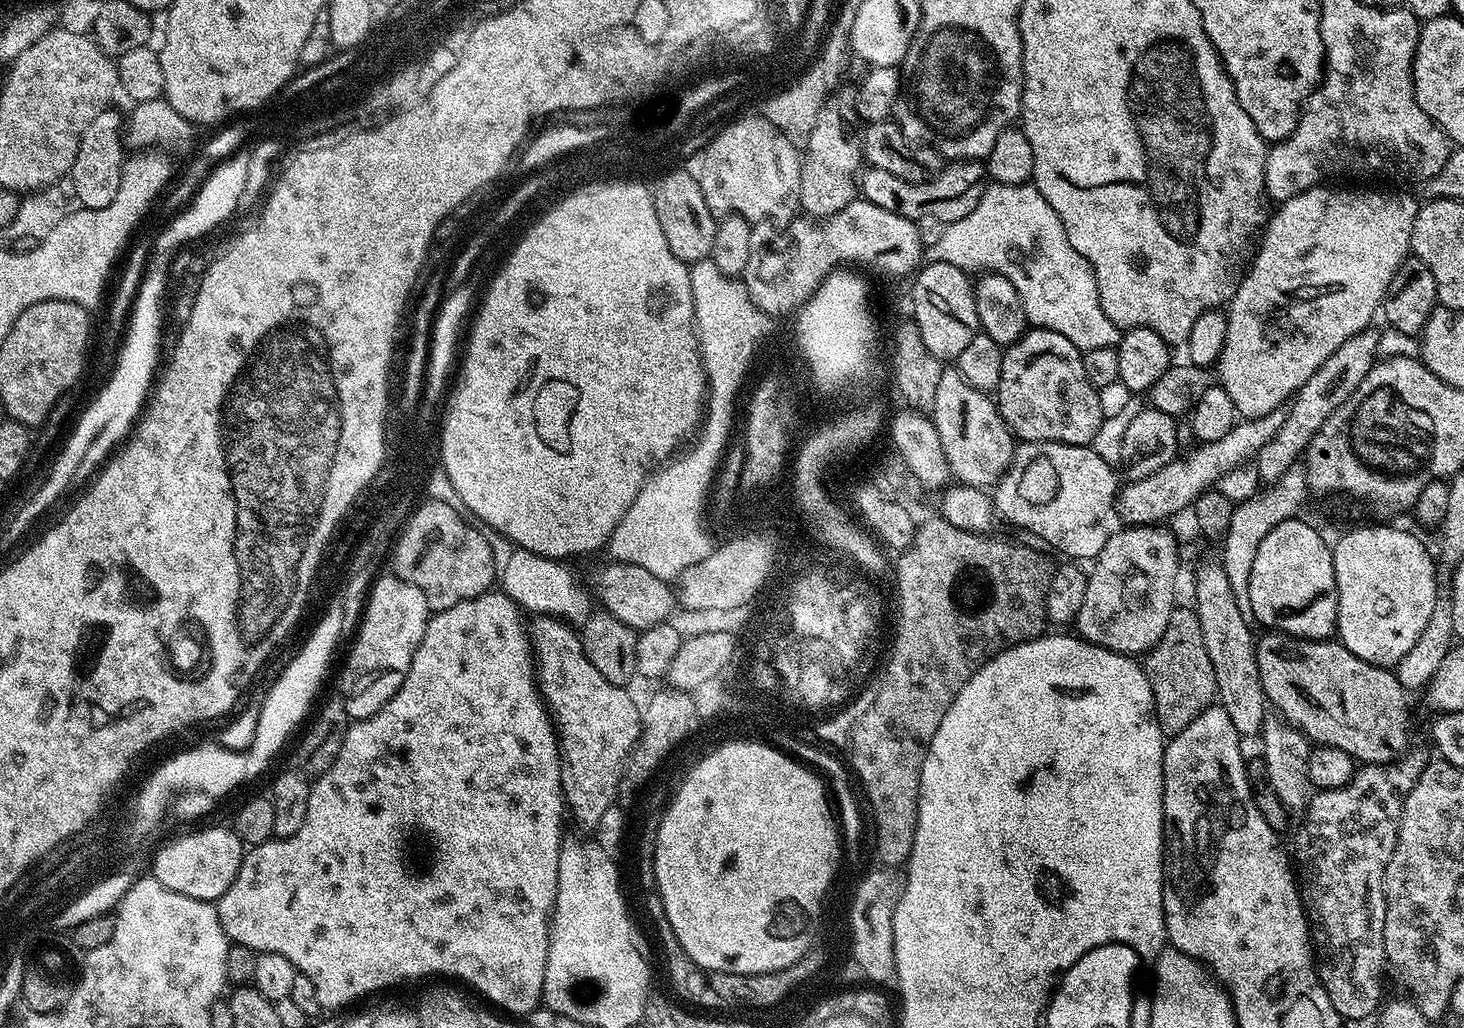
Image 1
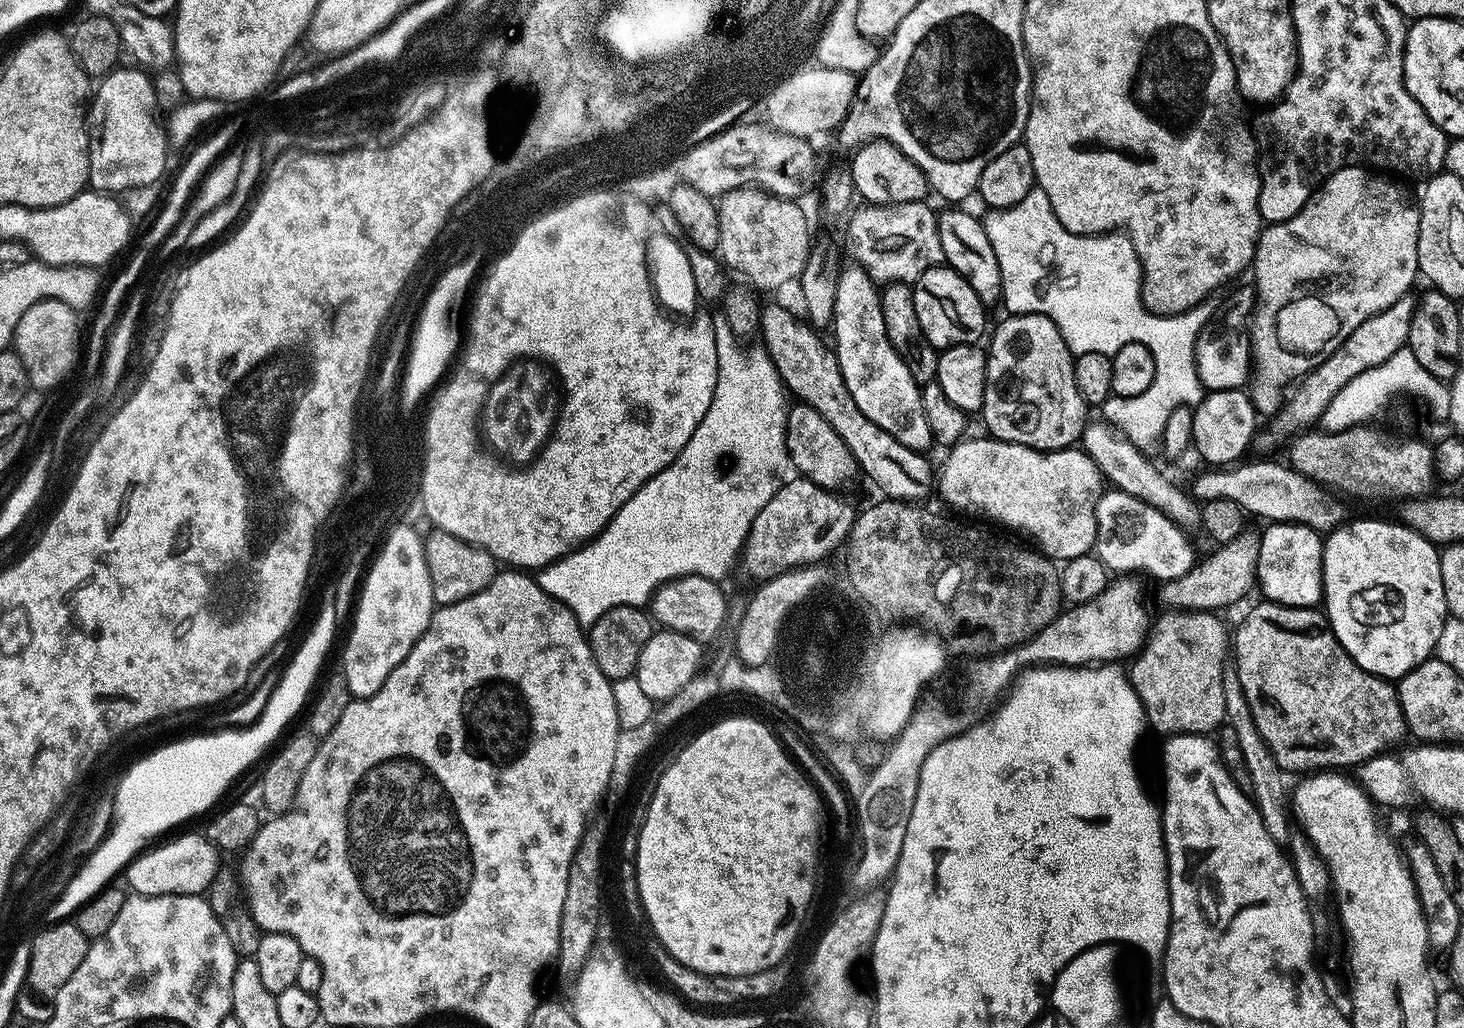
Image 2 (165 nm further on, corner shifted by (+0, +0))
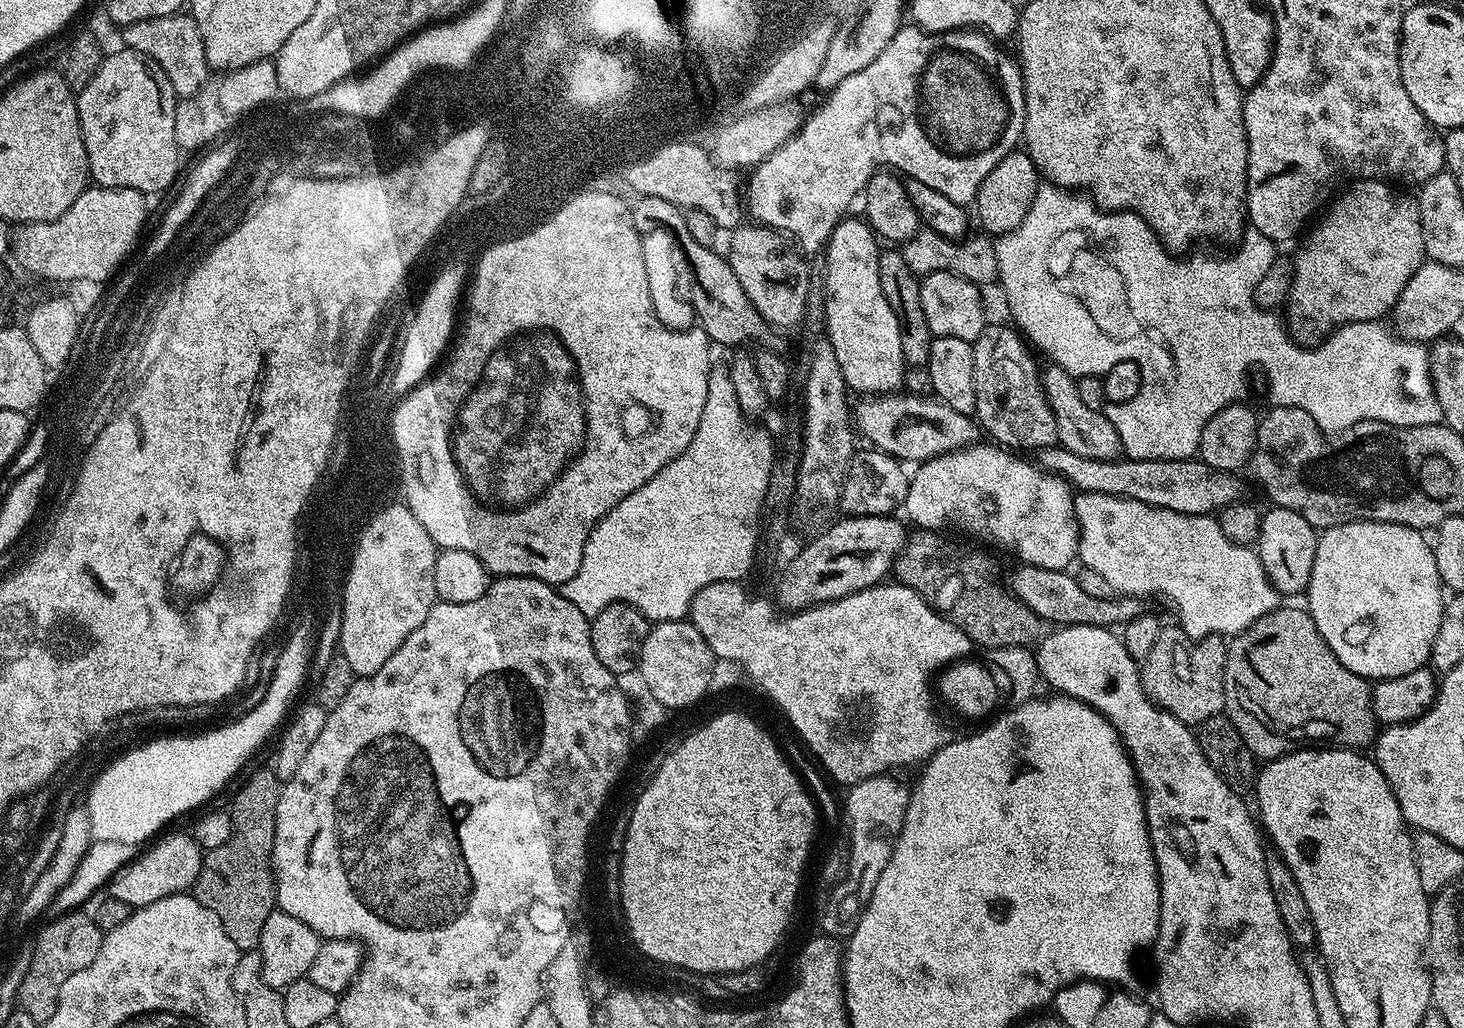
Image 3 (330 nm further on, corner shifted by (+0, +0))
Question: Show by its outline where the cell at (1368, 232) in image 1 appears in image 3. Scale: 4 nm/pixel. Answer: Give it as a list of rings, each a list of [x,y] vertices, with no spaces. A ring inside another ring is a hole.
[[[1358,180],[1349,188],[1352,188],[1349,192],[1341,191],[1331,201],[1330,207],[1319,217],[1320,225],[1305,238],[1304,245],[1294,255],[1292,289],[1286,301],[1289,316],[1286,327],[1298,344],[1322,344],[1344,324],[1387,317],[1406,282],[1414,278],[1414,270],[1426,262],[1420,206],[1413,197],[1412,200],[1408,196],[1396,197],[1392,193],[1393,185],[1382,180]]]

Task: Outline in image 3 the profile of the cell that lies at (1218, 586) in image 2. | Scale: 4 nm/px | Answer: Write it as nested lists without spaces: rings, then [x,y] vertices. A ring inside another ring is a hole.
[[[1033,564],[1019,566],[1006,579],[1006,587],[1013,596],[1020,599],[1023,604],[1041,621],[1052,623],[1052,626],[1098,626],[1099,628],[1115,629],[1134,622],[1134,618],[1145,615],[1145,601],[1138,596],[1114,595],[1110,598],[1094,598],[1085,594],[1082,586],[1078,586],[1075,575],[1068,570],[1046,570]]]

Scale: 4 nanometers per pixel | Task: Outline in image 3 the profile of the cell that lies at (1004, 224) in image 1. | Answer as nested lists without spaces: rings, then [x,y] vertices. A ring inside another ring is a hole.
[[[1041,183],[1040,188],[1034,194],[1034,202],[1030,206],[1030,214],[1022,218],[1022,226],[1007,232],[1005,236],[995,241],[996,257],[998,258],[999,287],[1004,287],[1004,300],[1008,303],[1008,312],[1012,315],[1011,323],[1033,345],[1037,344],[1042,351],[1048,352],[1048,360],[1059,361],[1060,352],[1088,352],[1092,348],[1092,340],[1108,340],[1104,348],[1114,354],[1116,360],[1132,360],[1140,367],[1142,374],[1142,386],[1134,398],[1125,404],[1117,404],[1107,409],[1108,420],[1118,430],[1120,439],[1120,451],[1130,460],[1190,460],[1200,451],[1200,439],[1202,430],[1218,410],[1222,410],[1231,404],[1239,404],[1245,399],[1244,387],[1248,384],[1248,371],[1251,368],[1261,368],[1268,375],[1268,396],[1273,405],[1282,408],[1301,408],[1314,418],[1314,422],[1326,434],[1344,432],[1350,426],[1354,426],[1363,420],[1377,420],[1386,422],[1390,426],[1426,426],[1427,424],[1439,424],[1440,407],[1438,398],[1434,394],[1434,386],[1430,378],[1430,366],[1428,365],[1428,348],[1423,343],[1414,340],[1403,340],[1396,335],[1391,327],[1388,328],[1380,320],[1367,320],[1366,322],[1354,322],[1344,324],[1337,328],[1331,336],[1322,344],[1312,347],[1296,343],[1292,333],[1288,331],[1285,321],[1276,317],[1277,313],[1272,310],[1259,308],[1254,298],[1254,292],[1258,282],[1262,282],[1266,270],[1278,259],[1277,245],[1270,238],[1266,238],[1257,228],[1245,227],[1236,248],[1229,256],[1207,256],[1204,252],[1193,251],[1191,254],[1176,255],[1168,251],[1164,244],[1154,234],[1154,230],[1140,216],[1132,212],[1106,212],[1087,195],[1076,190],[1057,188],[1054,184]]]

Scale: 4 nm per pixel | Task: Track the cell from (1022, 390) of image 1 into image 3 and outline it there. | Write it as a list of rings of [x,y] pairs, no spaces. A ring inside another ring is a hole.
[[[985,327],[984,333],[973,343],[975,419],[983,431],[985,428],[996,439],[993,441],[997,445],[1009,450],[1053,447],[1057,443],[1056,423],[1040,384],[1041,373],[1038,368],[1036,372],[1036,364],[1028,353],[1029,345],[1011,327],[1008,328]]]

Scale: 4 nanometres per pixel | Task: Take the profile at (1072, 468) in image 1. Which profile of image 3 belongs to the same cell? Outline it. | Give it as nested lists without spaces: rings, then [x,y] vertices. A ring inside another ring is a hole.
[[[972,446],[967,450],[953,452],[950,456],[941,456],[938,460],[926,460],[919,465],[920,468],[915,473],[911,473],[908,489],[906,490],[906,498],[902,505],[902,512],[905,512],[910,519],[916,523],[915,527],[920,530],[929,532],[940,532],[948,530],[944,528],[960,527],[962,531],[969,532],[972,536],[981,536],[982,539],[992,539],[1000,548],[1005,548],[1008,552],[1013,552],[1016,556],[1021,556],[1024,564],[1033,564],[1039,568],[1046,570],[1064,570],[1069,567],[1071,560],[1077,559],[1080,551],[1080,527],[1076,521],[1076,511],[1072,505],[1074,499],[1073,489],[1064,480],[1057,480],[1056,477],[1047,475],[1040,471],[1039,467],[1033,466],[1031,463],[1023,464],[1019,460],[1019,455],[1013,454],[1009,449],[1003,446],[991,446],[992,448],[980,448],[981,446]]]

